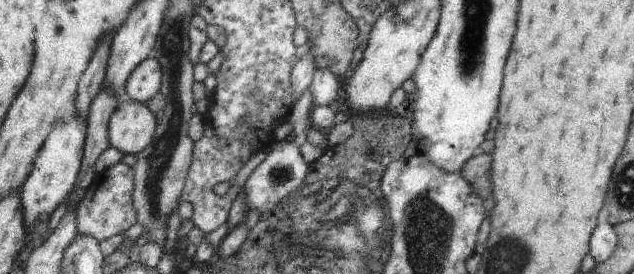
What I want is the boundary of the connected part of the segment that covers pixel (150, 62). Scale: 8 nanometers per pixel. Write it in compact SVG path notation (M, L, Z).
M154 56L148 57L130 73L125 84L125 97L145 103L160 90L161 78L160 63Z

